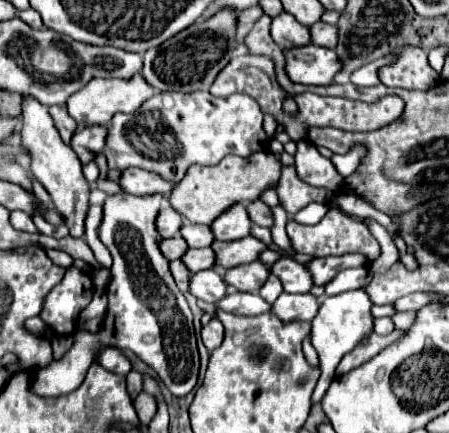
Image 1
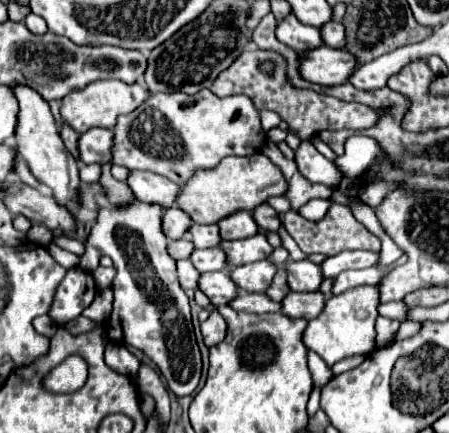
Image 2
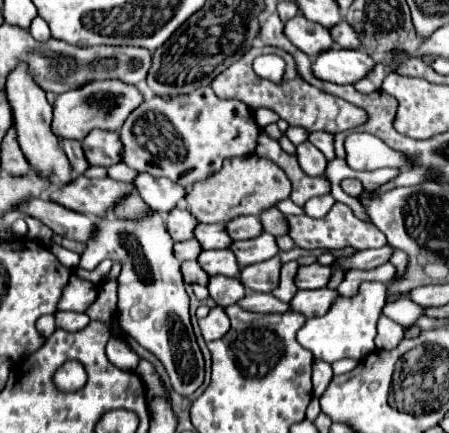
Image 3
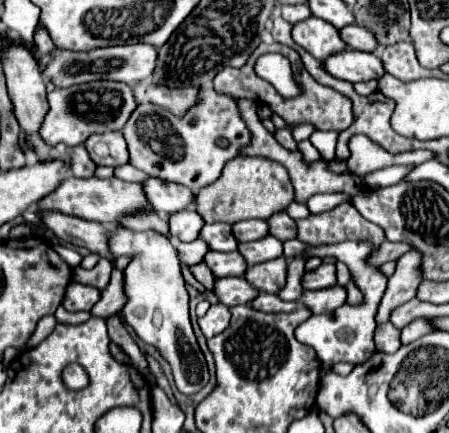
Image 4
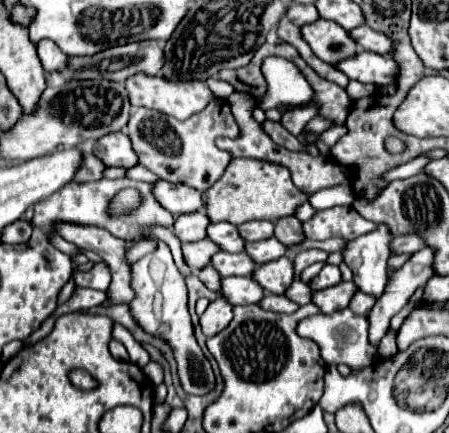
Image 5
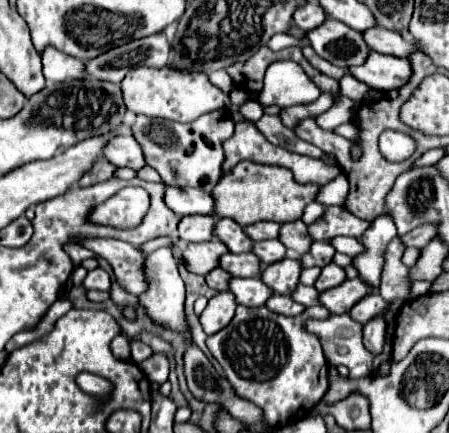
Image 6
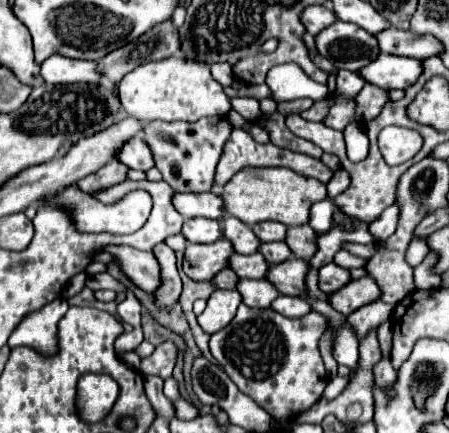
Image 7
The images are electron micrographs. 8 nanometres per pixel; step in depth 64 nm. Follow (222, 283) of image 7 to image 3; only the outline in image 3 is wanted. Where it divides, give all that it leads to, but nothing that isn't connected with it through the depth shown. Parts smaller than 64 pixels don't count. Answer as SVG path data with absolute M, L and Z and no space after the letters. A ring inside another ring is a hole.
M184 262L184 264L182 264L182 274L184 274L184 280L186 280L188 284L198 282L198 284L206 286L206 284L208 284L208 278L210 278L210 276L202 270L202 266L200 266L198 262Z

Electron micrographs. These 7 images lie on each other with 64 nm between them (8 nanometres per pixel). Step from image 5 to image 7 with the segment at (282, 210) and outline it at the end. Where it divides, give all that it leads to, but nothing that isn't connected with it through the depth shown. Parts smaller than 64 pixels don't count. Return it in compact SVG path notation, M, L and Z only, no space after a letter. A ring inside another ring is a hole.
M244 168L240 170L222 192L228 214L244 220L244 224L258 224L276 220L288 226L302 226L310 220L310 206L328 196L326 184L314 178L298 176L288 168Z

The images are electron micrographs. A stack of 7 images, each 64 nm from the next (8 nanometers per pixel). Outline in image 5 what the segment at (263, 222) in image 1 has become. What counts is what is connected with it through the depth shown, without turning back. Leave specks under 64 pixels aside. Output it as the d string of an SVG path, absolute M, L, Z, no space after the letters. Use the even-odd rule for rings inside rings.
M294 216L290 218L284 218L284 220L278 220L276 222L276 232L274 236L284 244L284 246L296 246L296 244L302 244L306 240L304 232L302 232L302 222Z

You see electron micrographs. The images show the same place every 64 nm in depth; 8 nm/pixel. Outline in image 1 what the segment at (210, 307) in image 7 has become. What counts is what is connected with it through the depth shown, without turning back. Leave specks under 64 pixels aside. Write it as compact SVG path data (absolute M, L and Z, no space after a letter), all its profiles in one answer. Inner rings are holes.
M212 318L206 326L202 326L202 342L210 352L222 344L222 338L224 338L224 326L218 318Z

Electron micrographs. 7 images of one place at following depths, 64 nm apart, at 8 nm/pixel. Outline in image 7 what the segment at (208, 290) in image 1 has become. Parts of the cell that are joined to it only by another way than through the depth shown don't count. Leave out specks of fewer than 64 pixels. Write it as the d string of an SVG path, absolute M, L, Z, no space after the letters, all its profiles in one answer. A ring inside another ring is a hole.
M240 280L238 290L242 294L242 302L250 308L270 308L270 304L280 296L272 282L264 280Z

